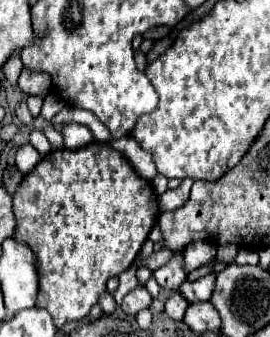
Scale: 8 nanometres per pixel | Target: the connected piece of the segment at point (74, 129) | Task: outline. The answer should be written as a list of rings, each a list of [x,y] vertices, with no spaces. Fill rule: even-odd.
[[[75,123],[65,125],[61,135],[65,139],[65,149],[81,149],[83,145],[89,145],[95,139],[93,133],[89,131],[89,127],[75,125]]]

